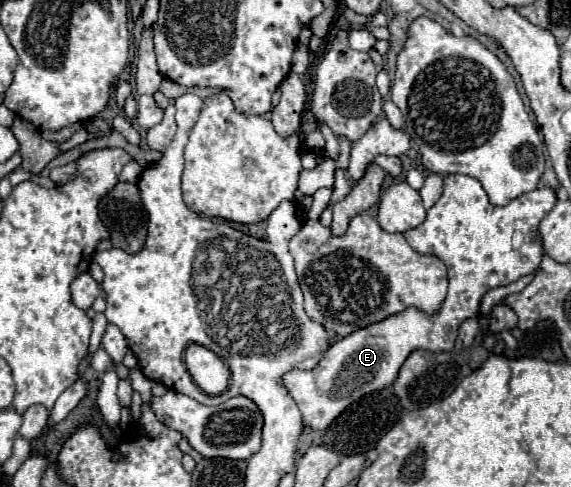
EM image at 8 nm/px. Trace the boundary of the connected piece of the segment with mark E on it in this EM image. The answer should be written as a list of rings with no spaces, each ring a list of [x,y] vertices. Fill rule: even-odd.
[[[463,174],[445,176],[445,190],[427,210],[427,220],[421,226],[403,232],[413,250],[437,256],[447,266],[449,292],[445,302],[433,316],[419,308],[405,308],[405,312],[397,312],[397,316],[387,316],[377,324],[359,328],[357,332],[339,338],[325,352],[317,368],[295,368],[285,372],[279,382],[297,402],[305,426],[325,430],[347,406],[361,400],[365,394],[391,386],[411,352],[449,352],[455,344],[461,322],[467,318],[479,320],[479,302],[487,290],[507,286],[537,270],[543,258],[537,226],[555,202],[555,192],[547,186],[539,186],[537,190],[511,200],[507,206],[497,208],[487,200],[477,178]],[[513,234],[521,238],[519,246],[513,246]]]

